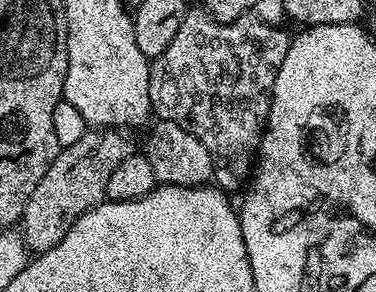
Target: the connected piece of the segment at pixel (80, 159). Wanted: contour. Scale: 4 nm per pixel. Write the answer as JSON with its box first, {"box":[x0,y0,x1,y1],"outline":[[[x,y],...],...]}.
{"box":[18,128,134,254],"outline":[[[97,128],[84,132],[82,138],[78,138],[78,142],[70,142],[70,146],[61,148],[60,153],[54,158],[54,162],[50,162],[50,170],[46,170],[46,174],[42,174],[42,182],[38,182],[38,186],[34,186],[34,194],[30,194],[24,207],[24,215],[18,221],[19,231],[24,237],[24,244],[28,247],[29,253],[39,254],[58,246],[58,242],[62,242],[62,238],[66,238],[66,230],[70,230],[70,226],[74,226],[74,222],[79,216],[104,203],[106,182],[110,179],[111,172],[120,165],[122,158],[131,156],[134,152],[131,142],[124,136],[127,135],[115,128]]]}

